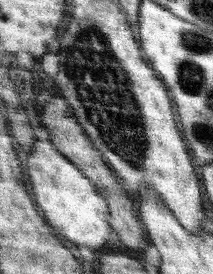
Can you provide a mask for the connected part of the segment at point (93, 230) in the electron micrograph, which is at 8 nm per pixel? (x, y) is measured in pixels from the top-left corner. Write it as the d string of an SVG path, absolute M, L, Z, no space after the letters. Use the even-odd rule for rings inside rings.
M49 141L36 142L29 148L27 166L33 195L37 204L45 208L45 216L49 216L49 224L61 232L69 242L83 244L87 248L101 248L111 240L111 226L109 226L108 201L96 188L92 180L85 176L84 171L73 165Z

